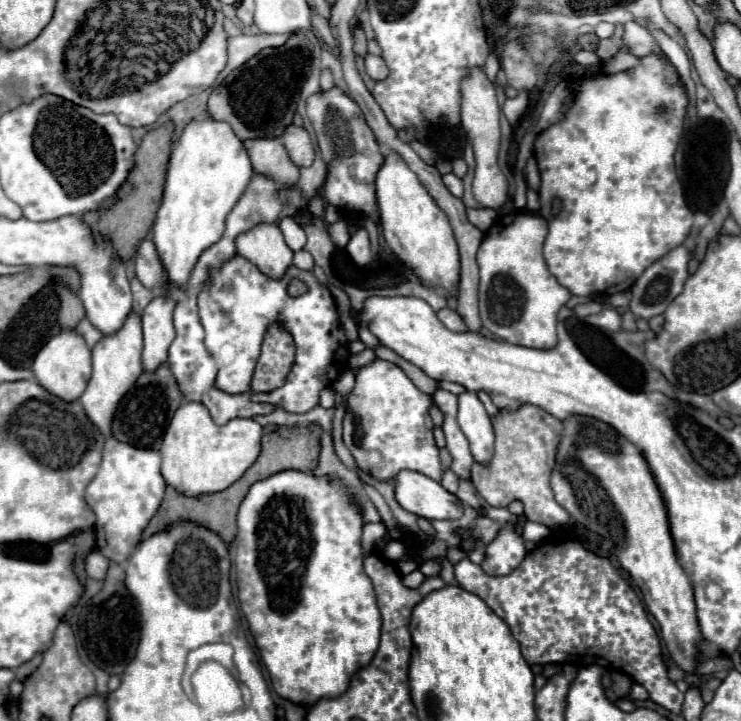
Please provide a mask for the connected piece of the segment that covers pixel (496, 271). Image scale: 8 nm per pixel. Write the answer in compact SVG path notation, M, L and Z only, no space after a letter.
M509 213L495 219L477 251L479 313L483 327L495 337L523 347L551 349L557 345L557 313L571 293L549 273L541 255L547 221L533 213Z

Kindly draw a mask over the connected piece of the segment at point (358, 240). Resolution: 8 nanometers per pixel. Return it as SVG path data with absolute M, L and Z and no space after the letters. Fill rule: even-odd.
M363 227L357 229L357 233L351 237L351 241L347 243L345 249L347 249L349 257L357 263L357 267L369 267L369 263L373 261L369 237L367 237L367 231Z

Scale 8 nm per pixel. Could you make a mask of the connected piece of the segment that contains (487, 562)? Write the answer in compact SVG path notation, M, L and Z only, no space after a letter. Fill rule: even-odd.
M507 523L487 545L481 567L487 575L507 575L525 559L525 555L527 551L521 535L515 531L515 523Z

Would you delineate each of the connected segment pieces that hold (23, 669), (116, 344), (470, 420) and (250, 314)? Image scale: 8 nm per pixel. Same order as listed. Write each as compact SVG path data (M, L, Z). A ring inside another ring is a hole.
M37 653L31 661L27 661L27 663L23 663L21 667L17 667L17 669L15 669L15 677L17 677L19 681L23 681L23 679L25 679L25 677L27 677L27 675L29 675L29 673L39 665L39 663L41 663L41 659L43 659L43 657L41 657L41 653Z
M131 313L125 321L125 325L109 335L103 337L95 347L93 347L93 375L91 381L85 389L85 393L81 395L81 405L85 407L85 413L89 417L89 421L105 435L111 435L111 423L113 423L113 415L117 411L117 403L123 399L123 395L129 391L129 387L133 387L133 383L137 381L137 375L141 375L143 367L141 367L141 349L143 349L143 335L141 335L141 319L139 315Z
M467 391L459 395L457 423L463 435L469 439L475 461L487 465L493 457L493 427L483 403L475 393Z
M235 255L219 271L213 271L211 287L205 289L199 297L199 309L203 327L207 331L207 341L211 345L215 345L215 341L221 341L221 345L231 343L237 349L237 359L233 361L233 365L221 369L217 375L217 387L227 393L251 393L251 377L260 355L265 327L269 327L269 323L275 321L283 321L297 343L295 365L283 387L273 389L269 393L251 393L253 401L271 403L291 413L305 413L319 403L319 393L321 389L325 389L325 379L327 383L335 381L341 369L347 367L349 347L345 331L339 325L335 301L331 293L317 283L313 273L291 267L283 279L273 281L267 275L263 275L253 263ZM293 279L303 281L307 285L307 293L291 297L287 293L287 287Z

